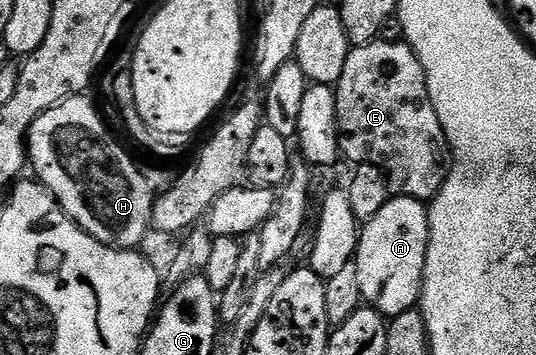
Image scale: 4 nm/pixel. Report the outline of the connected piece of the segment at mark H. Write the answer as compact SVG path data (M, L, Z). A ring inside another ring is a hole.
M87 97L66 99L53 109L41 113L27 132L29 163L39 176L38 182L50 191L64 213L85 233L110 247L135 249L151 227L153 194L145 176L139 172L131 155L107 132L99 111Z

